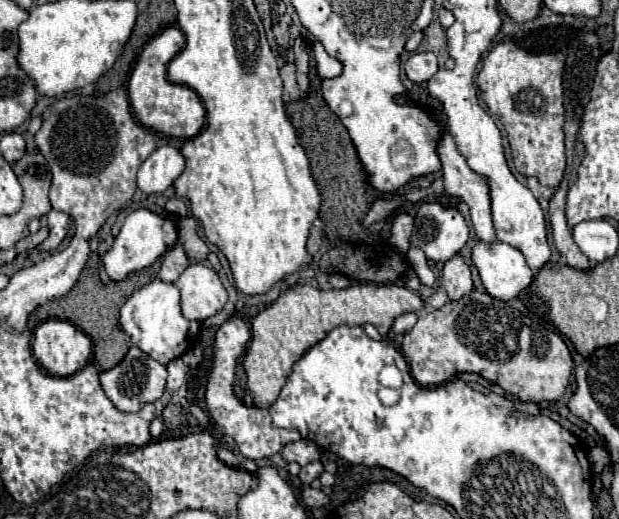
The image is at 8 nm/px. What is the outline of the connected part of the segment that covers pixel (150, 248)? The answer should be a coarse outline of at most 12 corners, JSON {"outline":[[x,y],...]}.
{"outline":[[146,208],[126,216],[102,256],[108,278],[154,264],[178,238]]}

